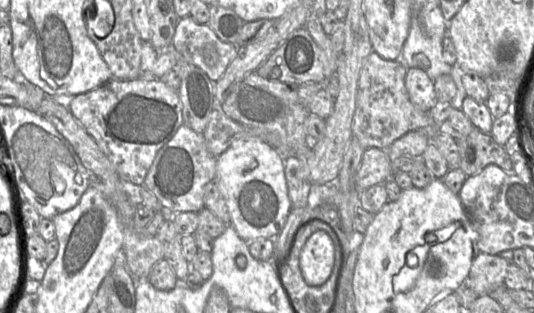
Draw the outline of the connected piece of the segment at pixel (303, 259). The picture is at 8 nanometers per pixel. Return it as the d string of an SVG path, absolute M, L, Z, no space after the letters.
M322 230L314 232L300 252L299 267L304 281L310 286L321 286L331 275L334 266L334 245Z

